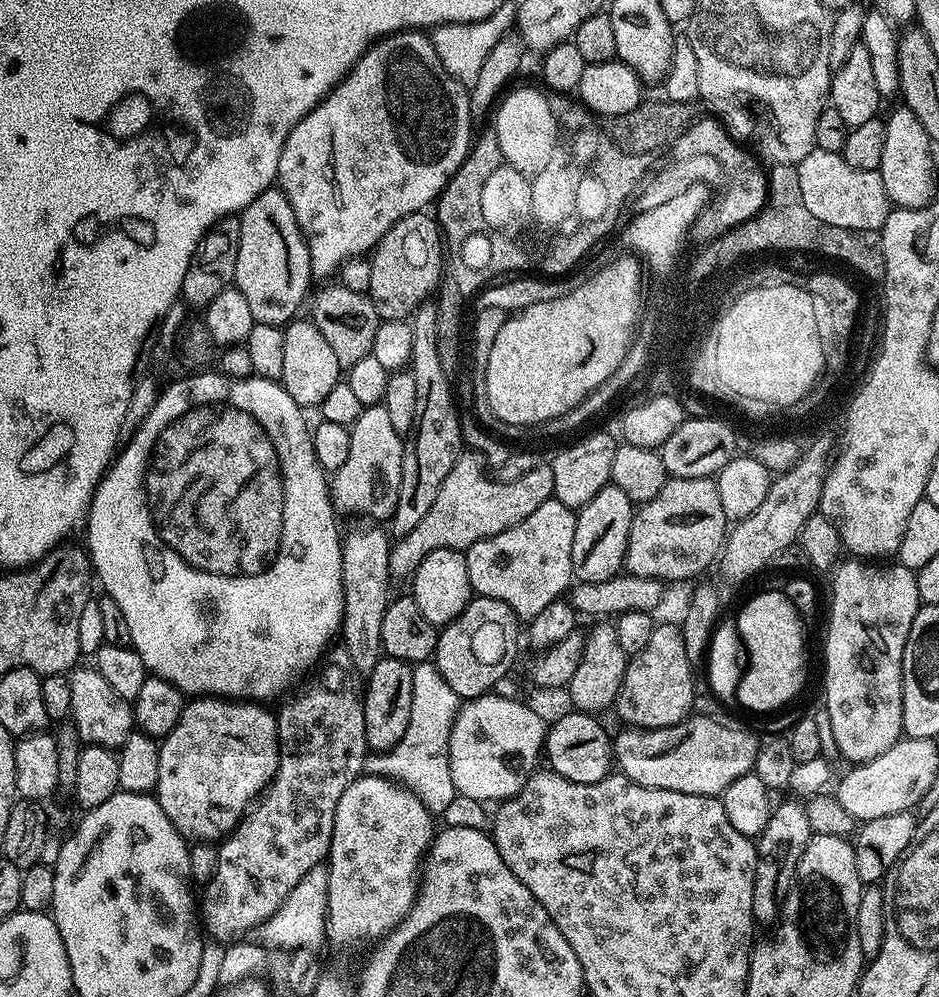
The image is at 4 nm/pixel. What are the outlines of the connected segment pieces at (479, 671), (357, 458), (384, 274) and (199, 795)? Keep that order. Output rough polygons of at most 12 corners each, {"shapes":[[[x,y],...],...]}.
{"shapes":[[[476,596],[439,629],[434,663],[461,701],[509,675],[522,624]],[[382,406],[350,426],[330,480],[341,513],[391,521],[406,451]],[[427,211],[394,222],[370,259],[381,320],[403,320],[445,271]],[[185,703],[154,795],[189,841],[229,835],[278,770],[263,703]]]}

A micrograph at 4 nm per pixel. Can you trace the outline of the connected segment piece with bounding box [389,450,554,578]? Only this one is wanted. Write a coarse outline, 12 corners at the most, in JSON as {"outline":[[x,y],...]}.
{"outline":[[457,455],[434,506],[391,545],[393,577],[467,550],[553,499],[544,462],[509,484]]}

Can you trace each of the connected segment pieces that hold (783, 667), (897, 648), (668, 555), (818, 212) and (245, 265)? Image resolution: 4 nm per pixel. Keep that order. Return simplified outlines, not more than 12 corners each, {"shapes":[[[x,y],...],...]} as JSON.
{"shapes":[[[780,590],[745,602],[735,703],[772,712],[804,688],[804,631]],[[844,558],[824,636],[830,740],[901,739],[916,574]],[[713,477],[670,478],[635,509],[624,568],[688,580],[730,521]],[[815,147],[796,165],[814,218],[879,232],[890,201],[879,172]],[[276,186],[239,213],[234,286],[257,324],[287,325],[314,284]]]}

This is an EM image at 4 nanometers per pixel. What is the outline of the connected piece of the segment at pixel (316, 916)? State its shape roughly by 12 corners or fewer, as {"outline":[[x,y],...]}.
{"outline":[[312,868],[275,916],[248,932],[269,952],[326,940],[328,873]]}

